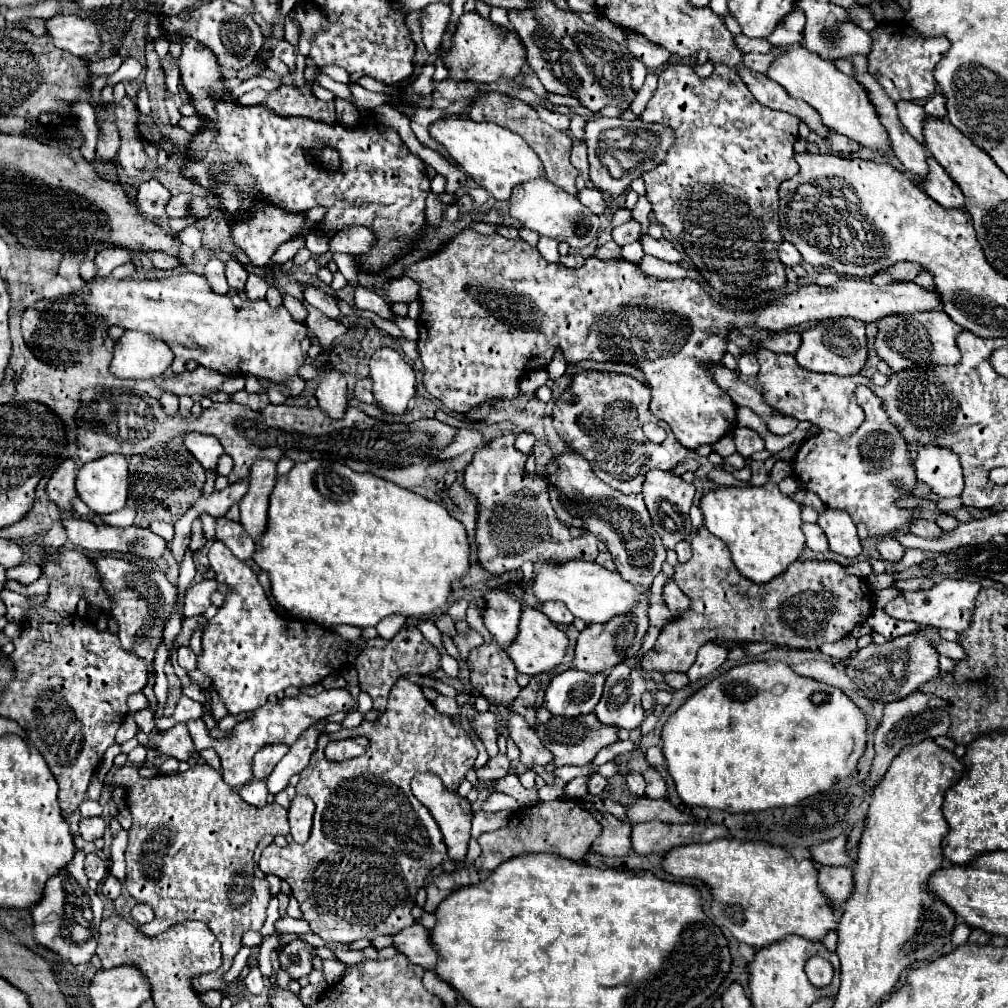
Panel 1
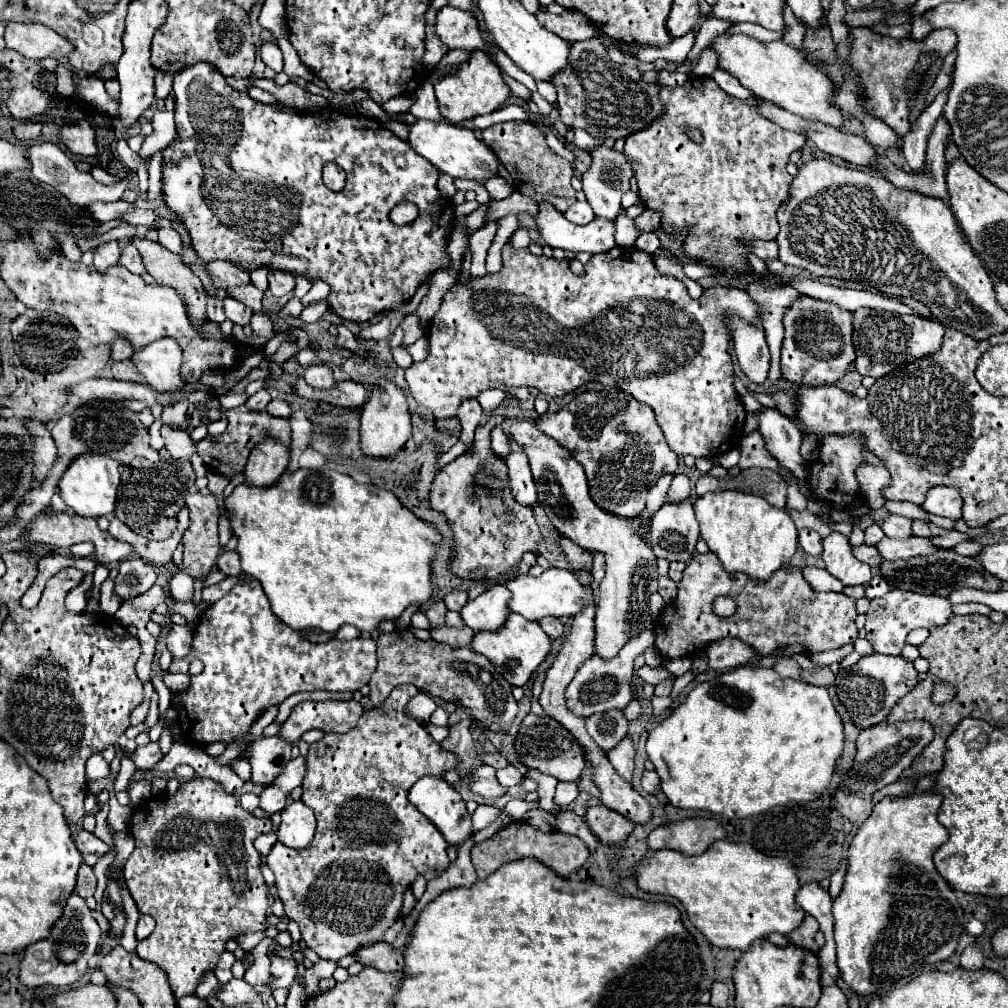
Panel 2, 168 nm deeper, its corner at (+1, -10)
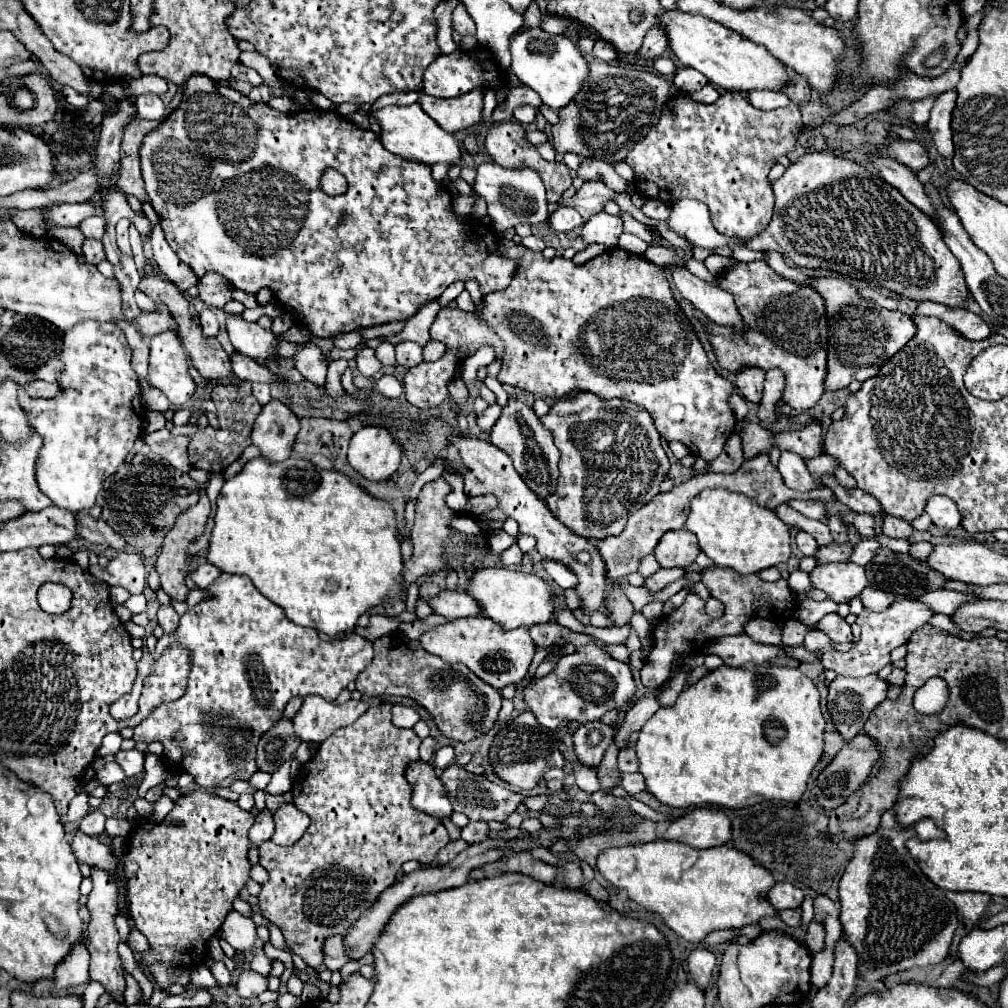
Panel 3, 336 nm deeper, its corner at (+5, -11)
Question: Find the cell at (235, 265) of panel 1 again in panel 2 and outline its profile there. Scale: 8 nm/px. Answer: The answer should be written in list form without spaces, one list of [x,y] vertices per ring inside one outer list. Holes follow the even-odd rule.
[[[226,295],[224,299],[224,311],[226,311],[226,317],[232,321],[232,323],[238,323],[238,325],[246,325],[252,317],[252,309],[246,307],[242,301],[234,299],[232,295]]]

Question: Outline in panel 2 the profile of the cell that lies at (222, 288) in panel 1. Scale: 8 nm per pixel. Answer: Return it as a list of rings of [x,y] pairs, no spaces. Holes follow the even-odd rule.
[[[208,295],[208,305],[206,305],[206,317],[210,321],[216,321],[216,323],[222,323],[226,319],[224,315],[224,307],[222,307],[222,299],[216,297],[216,295]]]

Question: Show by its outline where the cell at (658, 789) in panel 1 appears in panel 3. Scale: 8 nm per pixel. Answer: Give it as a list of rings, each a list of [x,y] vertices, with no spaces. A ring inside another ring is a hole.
[[[636,772],[636,774],[622,774],[620,786],[622,786],[628,794],[632,794],[632,796],[638,794],[638,792],[642,792],[642,790],[646,790],[644,776],[642,776],[640,772]]]

